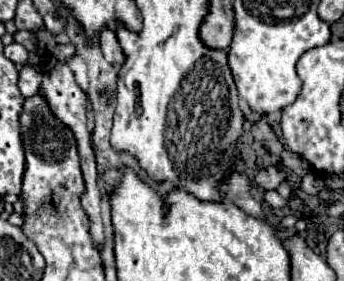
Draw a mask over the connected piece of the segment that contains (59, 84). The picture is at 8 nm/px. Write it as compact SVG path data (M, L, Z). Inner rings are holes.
M57 64L53 70L43 74L43 82L41 82L41 96L45 98L45 102L49 104L49 110L53 112L53 116L63 122L67 128L73 130L75 140L77 140L77 150L79 150L79 158L81 158L81 172L83 172L83 180L85 180L85 192L81 196L81 206L89 216L91 222L91 238L93 238L93 246L103 252L105 246L105 234L103 234L103 220L101 220L101 192L97 188L97 166L95 166L95 154L91 150L89 144L89 130L87 130L87 96L85 92L77 86L73 72L67 68L67 64Z

